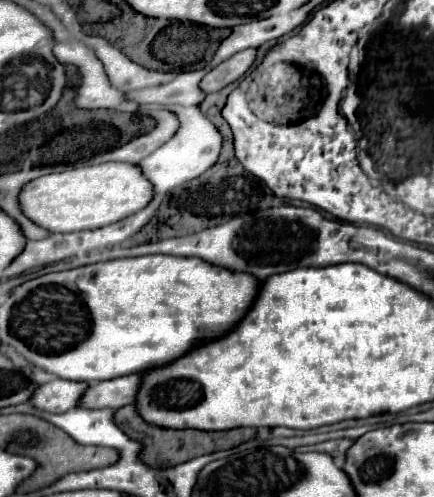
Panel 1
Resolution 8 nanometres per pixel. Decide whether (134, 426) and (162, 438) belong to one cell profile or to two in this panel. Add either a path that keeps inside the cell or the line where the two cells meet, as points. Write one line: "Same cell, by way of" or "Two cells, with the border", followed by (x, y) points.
Same cell, by way of (148, 431)

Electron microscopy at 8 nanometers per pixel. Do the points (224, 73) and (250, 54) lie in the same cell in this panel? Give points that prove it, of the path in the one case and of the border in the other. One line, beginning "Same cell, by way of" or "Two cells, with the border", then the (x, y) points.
Same cell, by way of (237, 65)

